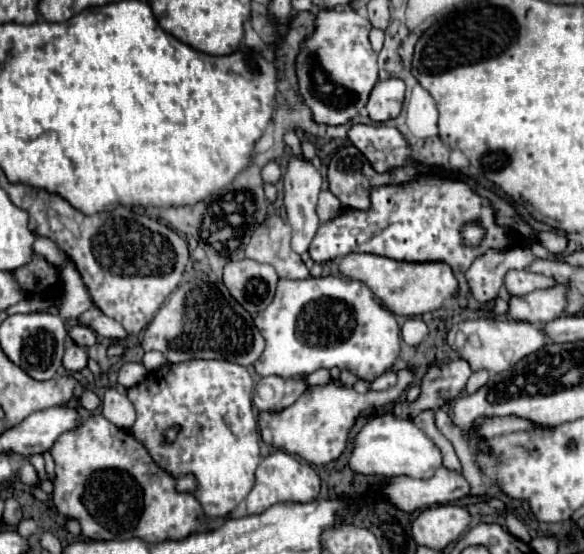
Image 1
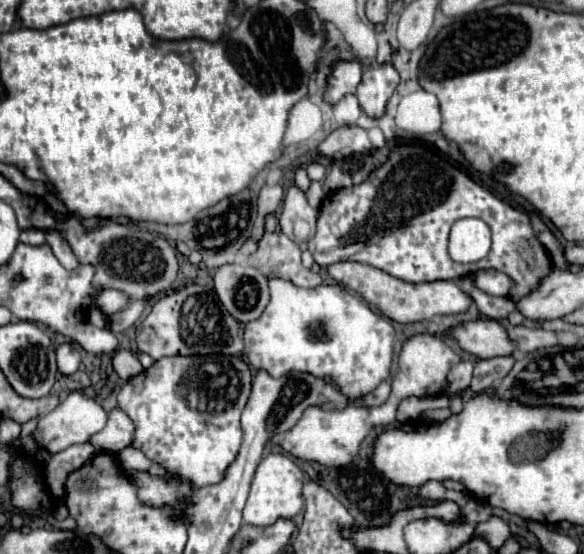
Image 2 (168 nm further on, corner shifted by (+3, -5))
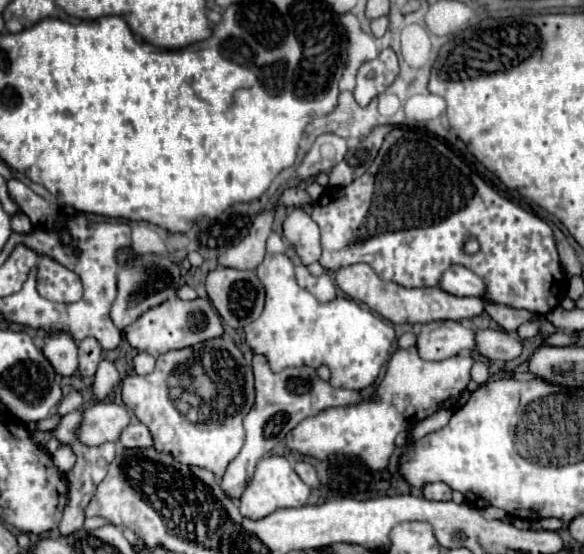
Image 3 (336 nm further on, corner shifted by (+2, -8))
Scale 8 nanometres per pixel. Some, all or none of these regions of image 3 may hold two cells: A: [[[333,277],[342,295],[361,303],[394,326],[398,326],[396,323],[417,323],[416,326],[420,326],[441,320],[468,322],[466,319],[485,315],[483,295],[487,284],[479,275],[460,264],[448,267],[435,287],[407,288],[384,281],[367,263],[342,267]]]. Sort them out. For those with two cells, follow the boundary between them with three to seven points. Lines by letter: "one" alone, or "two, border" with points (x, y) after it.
A: two, border (436, 286), (457, 296), (473, 295), (482, 298)

